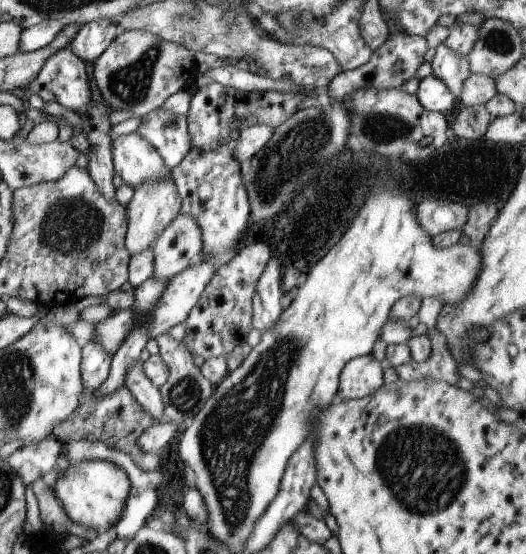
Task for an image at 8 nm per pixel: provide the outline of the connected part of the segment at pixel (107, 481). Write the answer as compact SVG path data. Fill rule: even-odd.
M87 460L64 470L52 485L53 493L64 507L68 518L78 525L92 528L101 533L111 528L122 518L122 512L127 505L132 484L126 471L105 460Z

